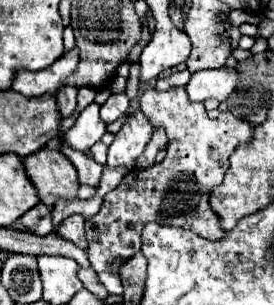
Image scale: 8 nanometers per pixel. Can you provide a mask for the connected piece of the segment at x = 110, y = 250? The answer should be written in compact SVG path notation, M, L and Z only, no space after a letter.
M148 86L140 96L140 108L154 130L166 130L168 154L148 170L128 172L118 188L104 196L100 212L86 218L86 252L96 272L120 274L124 262L140 252L140 236L148 222L186 228L212 242L222 240L226 230L222 230L220 218L210 206L210 190L222 182L234 148L240 142L250 142L254 136L252 126L232 112L222 112L216 120L208 118L202 102L186 100L186 88L160 92Z

